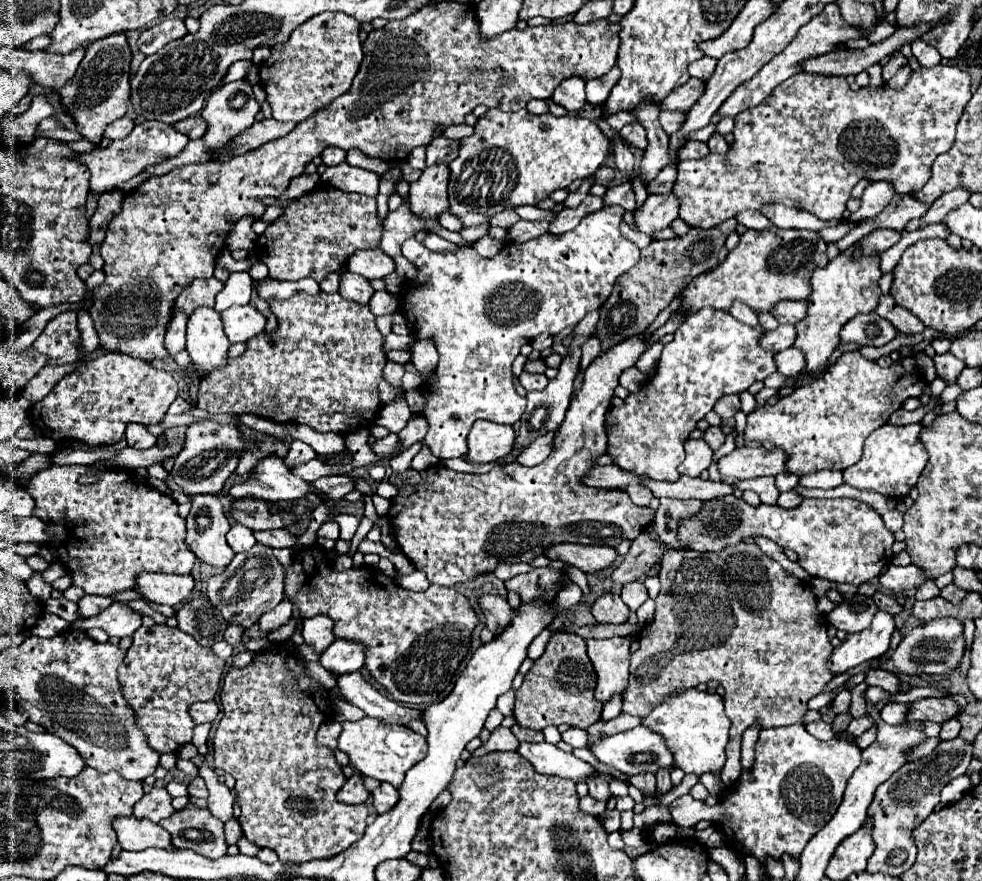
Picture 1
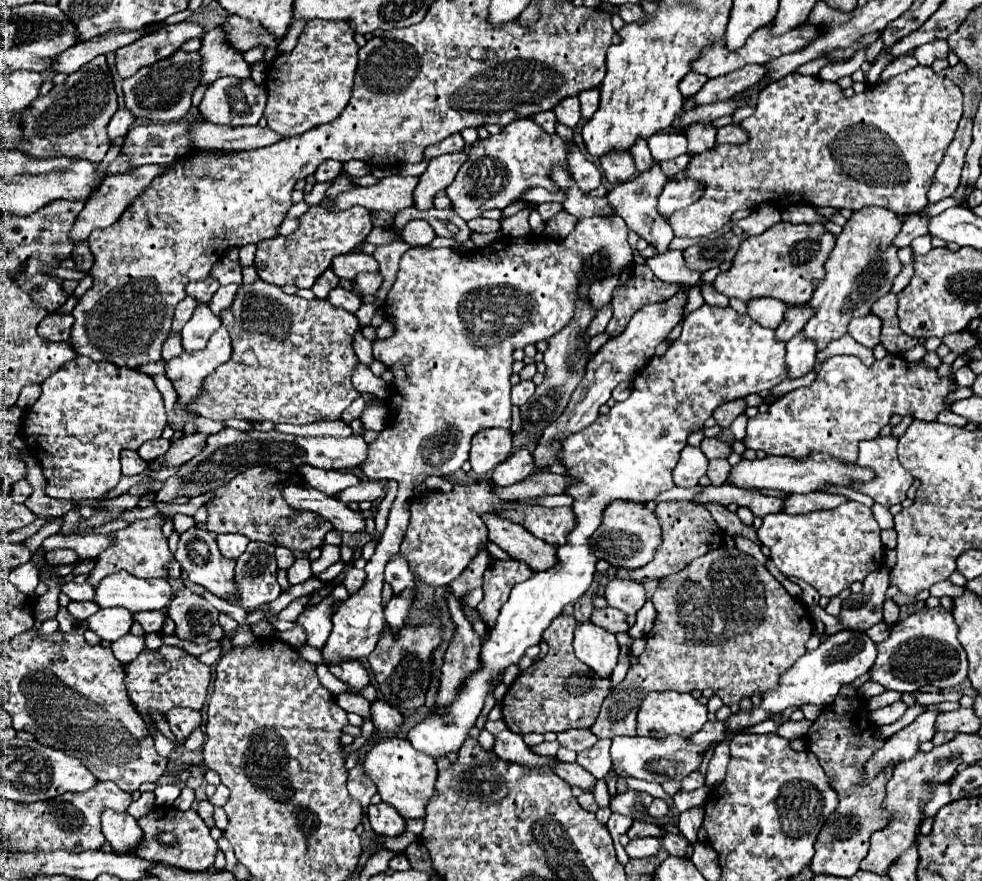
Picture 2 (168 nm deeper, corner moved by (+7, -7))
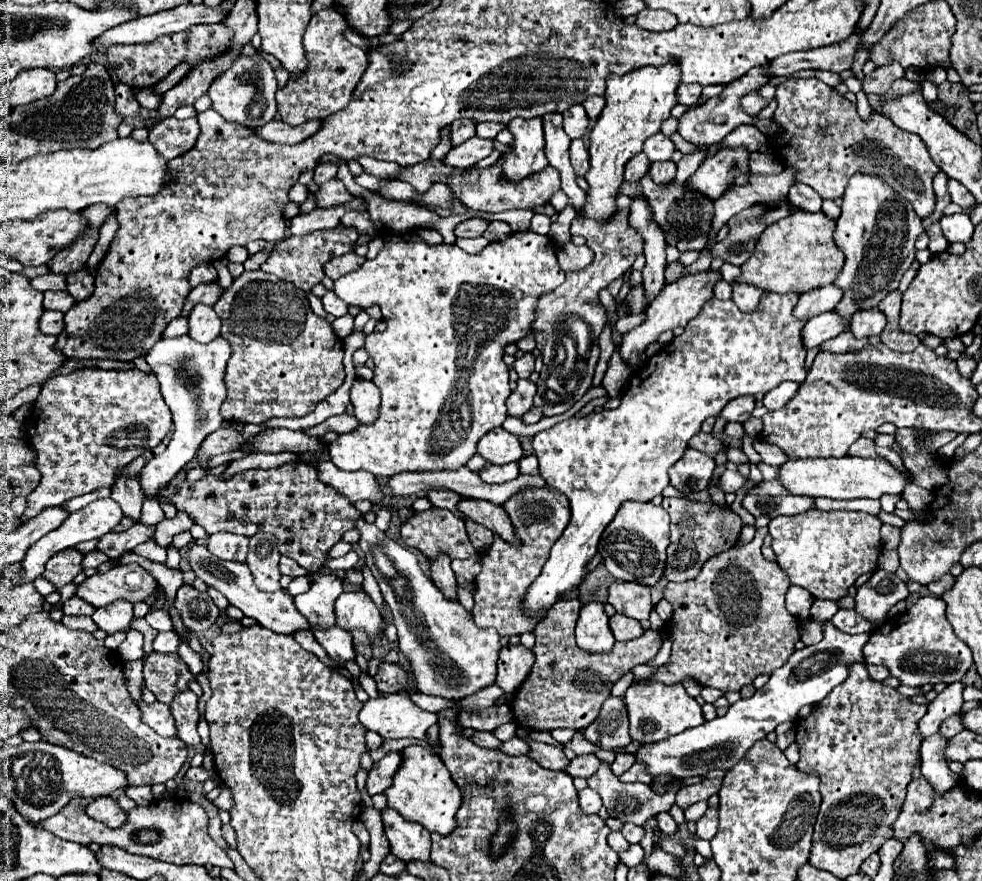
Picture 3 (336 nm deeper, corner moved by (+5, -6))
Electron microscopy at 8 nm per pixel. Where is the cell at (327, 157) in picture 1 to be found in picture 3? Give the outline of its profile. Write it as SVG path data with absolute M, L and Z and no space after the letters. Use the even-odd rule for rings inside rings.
M324 162L324 164L318 164L316 170L314 170L314 182L320 184L320 182L328 182L330 178L336 176L336 170L338 166L334 162Z

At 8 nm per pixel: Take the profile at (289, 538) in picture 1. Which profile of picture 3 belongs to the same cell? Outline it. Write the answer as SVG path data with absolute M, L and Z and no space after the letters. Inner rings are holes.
M282 556L282 558L280 558L280 574L290 576L290 578L296 578L296 576L304 576L304 574L308 574L308 572L302 570L302 566L298 566L294 560Z

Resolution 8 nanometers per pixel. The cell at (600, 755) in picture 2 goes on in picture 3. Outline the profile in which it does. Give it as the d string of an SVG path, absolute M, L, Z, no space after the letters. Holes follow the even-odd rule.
M586 754L586 756L576 756L568 768L566 774L570 774L572 778L588 778L598 770L598 758L594 754Z

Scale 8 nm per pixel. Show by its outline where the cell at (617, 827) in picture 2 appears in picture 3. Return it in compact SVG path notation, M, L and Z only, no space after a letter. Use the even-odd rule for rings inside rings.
M624 824L622 834L624 834L624 838L626 838L630 844L640 844L640 840L644 838L646 832L644 832L642 826L636 826L636 824Z

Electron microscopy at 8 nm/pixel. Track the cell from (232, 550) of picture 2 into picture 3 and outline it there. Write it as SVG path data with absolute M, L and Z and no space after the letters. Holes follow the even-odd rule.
M216 532L208 536L206 548L222 558L222 560L230 560L230 562L246 562L246 554L248 554L248 538L246 536L238 536L232 532Z

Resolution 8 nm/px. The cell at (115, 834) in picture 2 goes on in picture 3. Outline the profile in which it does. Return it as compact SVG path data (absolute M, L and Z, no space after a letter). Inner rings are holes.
M102 796L102 798L92 800L92 802L84 808L84 812L86 812L90 818L94 818L94 820L106 824L108 828L118 828L118 826L122 826L122 824L126 822L126 812L124 812L124 810L116 804L116 800L110 798L110 796Z

